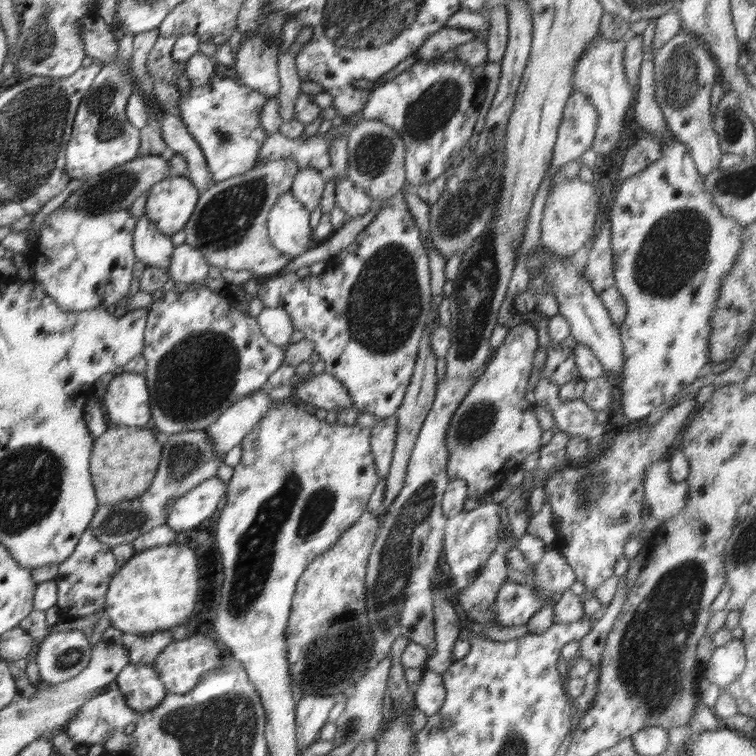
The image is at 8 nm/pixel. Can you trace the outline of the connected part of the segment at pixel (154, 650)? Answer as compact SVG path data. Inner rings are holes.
M164 629L151 634L140 634L128 646L129 664L153 664L155 658L173 641L174 629Z

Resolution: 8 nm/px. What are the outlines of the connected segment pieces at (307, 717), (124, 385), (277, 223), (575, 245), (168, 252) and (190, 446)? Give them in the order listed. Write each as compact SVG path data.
M304 694L295 708L296 739L298 754L319 740L322 727L328 720L331 708L339 701L336 694L332 696L316 696Z
M124 371L116 375L101 402L110 418L110 429L117 426L151 426L150 394L143 375Z
M285 192L267 214L267 238L284 256L298 257L314 245L310 212L291 193Z
M578 176L564 183L552 185L549 189L544 211L541 219L541 237L540 245L546 250L560 257L571 257L594 236L594 222L596 222L596 213L598 212L598 194L592 183L587 183L579 179Z
M145 214L138 219L134 230L133 250L137 260L148 267L165 268L168 272L175 248L171 236L157 230L157 226Z
M205 429L180 431L179 433L169 435L168 441L163 445L161 465L156 472L154 480L152 480L152 484L150 484L150 488L148 488L144 494L141 494L141 496L130 501L120 501L113 506L110 504L99 505L97 513L92 518L89 525L91 534L94 534L96 540L100 540L101 543L109 547L115 547L131 543L139 536L152 531L152 528L163 526L166 522L166 508L163 506L165 506L170 499L178 499L192 491L196 486L204 483L204 481L216 477L221 462L223 462L223 460L221 461L220 458L216 458L216 454L214 454L214 446L212 446L212 441L207 437Z

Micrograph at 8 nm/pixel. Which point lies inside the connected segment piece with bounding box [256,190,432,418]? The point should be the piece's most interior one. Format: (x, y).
(365, 316)

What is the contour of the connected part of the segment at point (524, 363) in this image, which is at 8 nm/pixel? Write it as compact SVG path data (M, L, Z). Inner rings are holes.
M522 322L513 328L511 328L502 342L502 344L497 348L493 359L485 365L486 369L484 373L478 378L478 380L470 387L468 394L462 399L462 402L458 405L458 408L454 411L452 415L451 421L447 426L447 433L444 437L444 446L448 447L448 470L446 470L446 475L448 475L448 481L454 481L456 479L462 479L466 481L467 488L467 496L468 498L476 499L482 494L489 491L491 488L499 485L505 485L505 480L511 475L512 470L518 466L518 464L522 464L526 457L530 456L530 454L534 454L535 452L539 452L540 447L540 437L542 436L542 428L540 427L540 423L538 423L538 419L536 419L536 415L533 410L533 406L524 399L526 396L526 391L528 389L528 380L530 380L530 374L532 370L532 360L534 358L534 352L536 352L538 346L538 333L536 333L536 327L533 327L534 324L528 322Z

